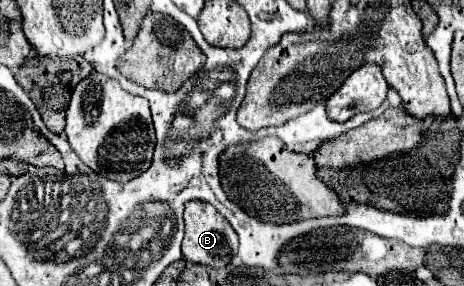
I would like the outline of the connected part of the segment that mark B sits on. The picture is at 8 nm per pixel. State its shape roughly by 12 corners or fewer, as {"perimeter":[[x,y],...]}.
{"perimeter":[[203,200],[185,206],[183,258],[223,268],[237,234]]}

